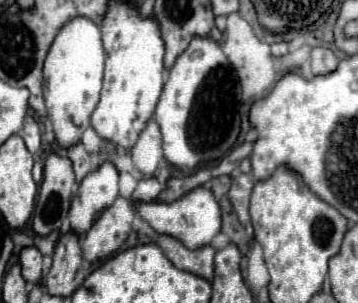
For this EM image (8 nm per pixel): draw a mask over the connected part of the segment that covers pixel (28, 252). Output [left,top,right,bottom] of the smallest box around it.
[20,247,42,283]

